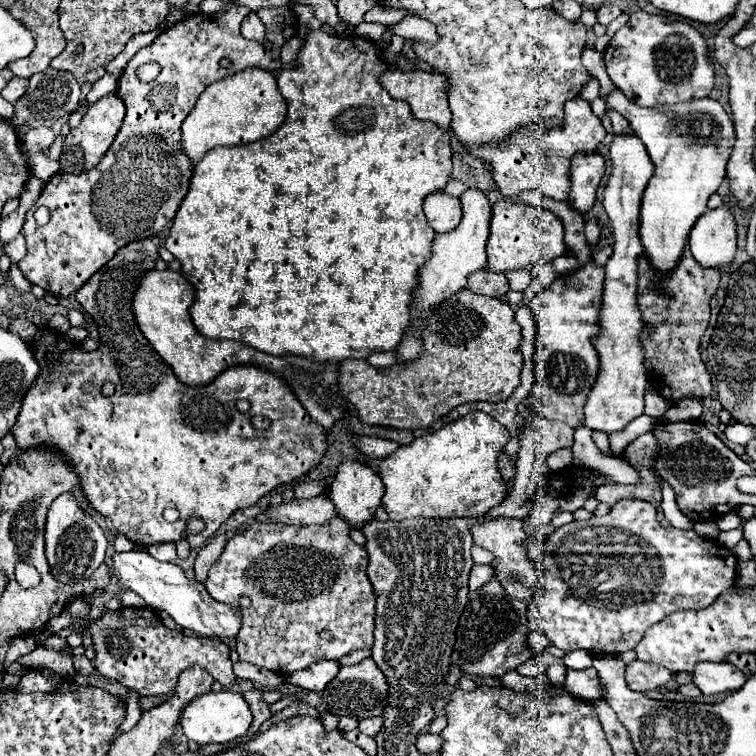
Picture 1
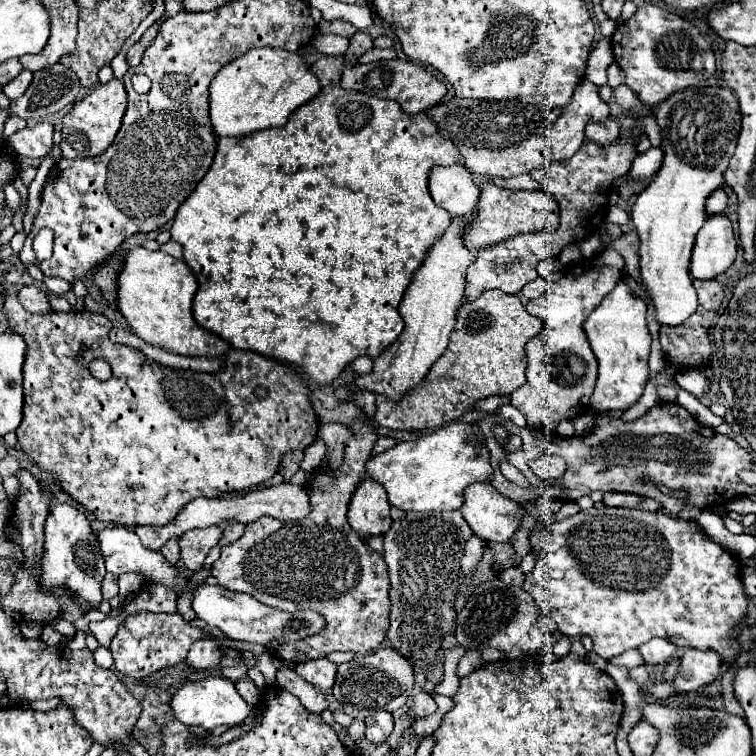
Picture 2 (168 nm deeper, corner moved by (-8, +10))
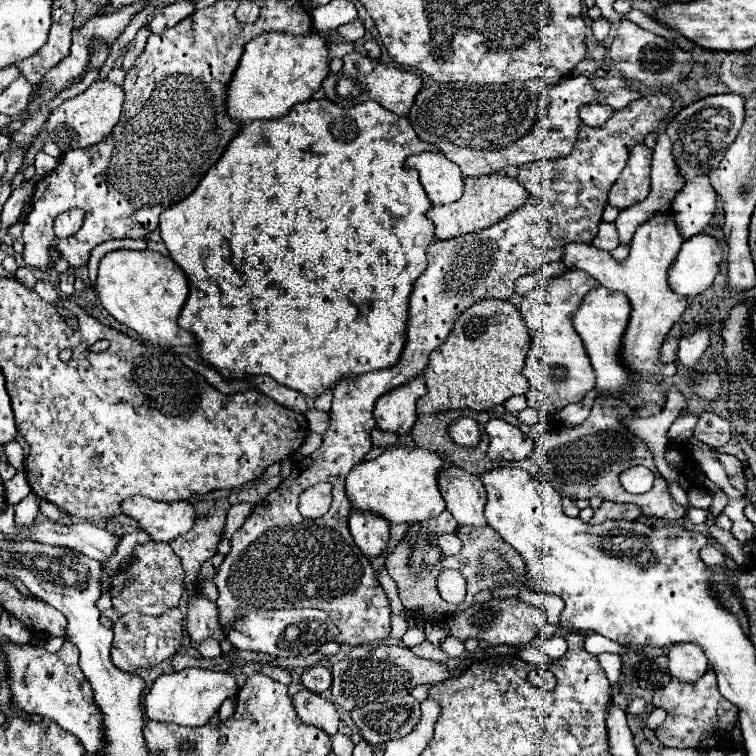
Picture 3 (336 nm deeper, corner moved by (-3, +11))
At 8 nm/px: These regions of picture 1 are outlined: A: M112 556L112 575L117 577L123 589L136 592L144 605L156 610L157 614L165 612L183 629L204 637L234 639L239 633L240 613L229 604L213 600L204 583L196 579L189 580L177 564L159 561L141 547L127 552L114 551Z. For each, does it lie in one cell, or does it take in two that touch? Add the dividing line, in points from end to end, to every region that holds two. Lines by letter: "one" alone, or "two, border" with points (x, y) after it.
A: one

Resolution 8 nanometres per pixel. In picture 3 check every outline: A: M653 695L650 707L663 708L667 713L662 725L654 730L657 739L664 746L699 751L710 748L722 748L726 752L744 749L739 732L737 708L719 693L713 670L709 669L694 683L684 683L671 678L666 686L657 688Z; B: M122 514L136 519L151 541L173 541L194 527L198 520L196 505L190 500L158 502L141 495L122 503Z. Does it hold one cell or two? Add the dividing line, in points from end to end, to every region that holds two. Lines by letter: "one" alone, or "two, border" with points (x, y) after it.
A: one
B: one

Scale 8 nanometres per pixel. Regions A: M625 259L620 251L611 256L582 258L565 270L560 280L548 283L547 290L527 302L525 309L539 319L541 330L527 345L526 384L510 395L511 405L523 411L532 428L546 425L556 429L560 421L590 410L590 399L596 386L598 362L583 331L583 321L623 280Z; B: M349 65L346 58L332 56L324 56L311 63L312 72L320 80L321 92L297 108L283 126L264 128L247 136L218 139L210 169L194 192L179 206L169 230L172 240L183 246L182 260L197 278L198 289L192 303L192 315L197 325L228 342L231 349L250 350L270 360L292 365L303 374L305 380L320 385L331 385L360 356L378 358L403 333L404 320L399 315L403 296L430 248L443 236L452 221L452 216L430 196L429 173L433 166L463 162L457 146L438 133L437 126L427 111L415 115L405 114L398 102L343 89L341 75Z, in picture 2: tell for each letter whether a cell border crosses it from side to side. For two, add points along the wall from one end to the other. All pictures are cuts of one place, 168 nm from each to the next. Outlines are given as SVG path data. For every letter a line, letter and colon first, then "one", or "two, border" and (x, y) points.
A: one
B: one

